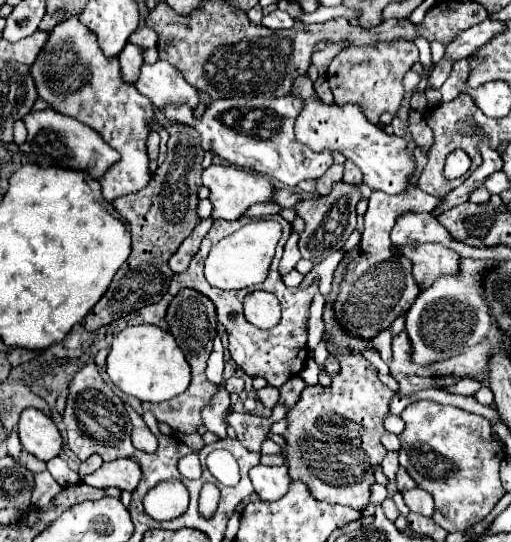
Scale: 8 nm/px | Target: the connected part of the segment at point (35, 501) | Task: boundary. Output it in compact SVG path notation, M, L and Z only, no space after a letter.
M48 471L36 475L36 487L32 491L32 505L38 509L52 509L54 497L62 491L62 487L52 479Z

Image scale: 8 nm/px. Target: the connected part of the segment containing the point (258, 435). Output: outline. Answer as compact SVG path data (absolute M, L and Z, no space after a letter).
M277 405L270 417L258 417L258 415L252 415L252 413L230 413L228 423L234 427L238 441L248 451L260 451L260 445L266 439L270 425L285 418L286 414L286 407Z

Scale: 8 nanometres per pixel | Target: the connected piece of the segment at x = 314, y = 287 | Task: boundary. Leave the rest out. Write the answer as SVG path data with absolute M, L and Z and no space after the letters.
M279 214L269 217L282 225L282 237L280 237L280 243L277 244L276 252L271 262L270 275L268 275L268 279L266 279L264 283L256 285L256 289L270 291L270 293L274 293L274 295L278 297L278 301L280 301L280 305L282 305L282 319L280 319L280 323L278 323L276 327L264 331L264 329L258 329L258 327L254 327L252 323L246 321L244 311L242 311L242 303L244 303L244 297L246 297L252 289L238 289L238 291L222 291L222 289L216 289L216 287L212 287L212 285L206 281L204 269L202 269L202 267L204 267L204 259L208 257L212 245L216 245L218 239L224 239L224 237L228 237L230 233L238 231L242 225L250 223L250 221L252 221L250 217L244 217L244 219L238 219L238 221L218 221L218 219L216 219L214 225L212 225L212 229L210 229L208 235L204 237L198 253L194 255L190 267L188 267L184 273L176 273L176 275L172 277L172 285L168 287L168 291L170 291L172 295L176 295L176 293L182 291L182 289L194 289L194 291L206 295L206 297L214 303L214 307L216 307L218 323L226 327L228 341L230 341L230 347L228 347L228 349L230 349L232 359L238 363L238 367L240 367L244 373L248 373L250 377L264 377L270 385L280 387L280 385L286 383L290 377L298 375L298 373L304 369L304 365L306 365L306 359L308 359L308 345L306 345L306 341L308 341L310 305L312 305L314 295L318 293L318 281L320 281L320 279L314 279L306 289L294 289L294 287L286 287L286 285L284 285L282 277L278 275L278 253L282 253L282 247L284 247L286 239L290 237L292 227L290 227L290 223L288 223L286 219L282 219Z

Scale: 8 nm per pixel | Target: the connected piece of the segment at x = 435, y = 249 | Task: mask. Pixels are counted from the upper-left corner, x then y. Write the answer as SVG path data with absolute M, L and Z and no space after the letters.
M404 245L404 247L393 246L393 252L396 255L406 255L412 261L412 275L416 285L420 287L420 291L428 289L438 277L442 275L458 275L460 273L460 257L456 255L456 251L448 251L448 247L440 247L440 245Z

